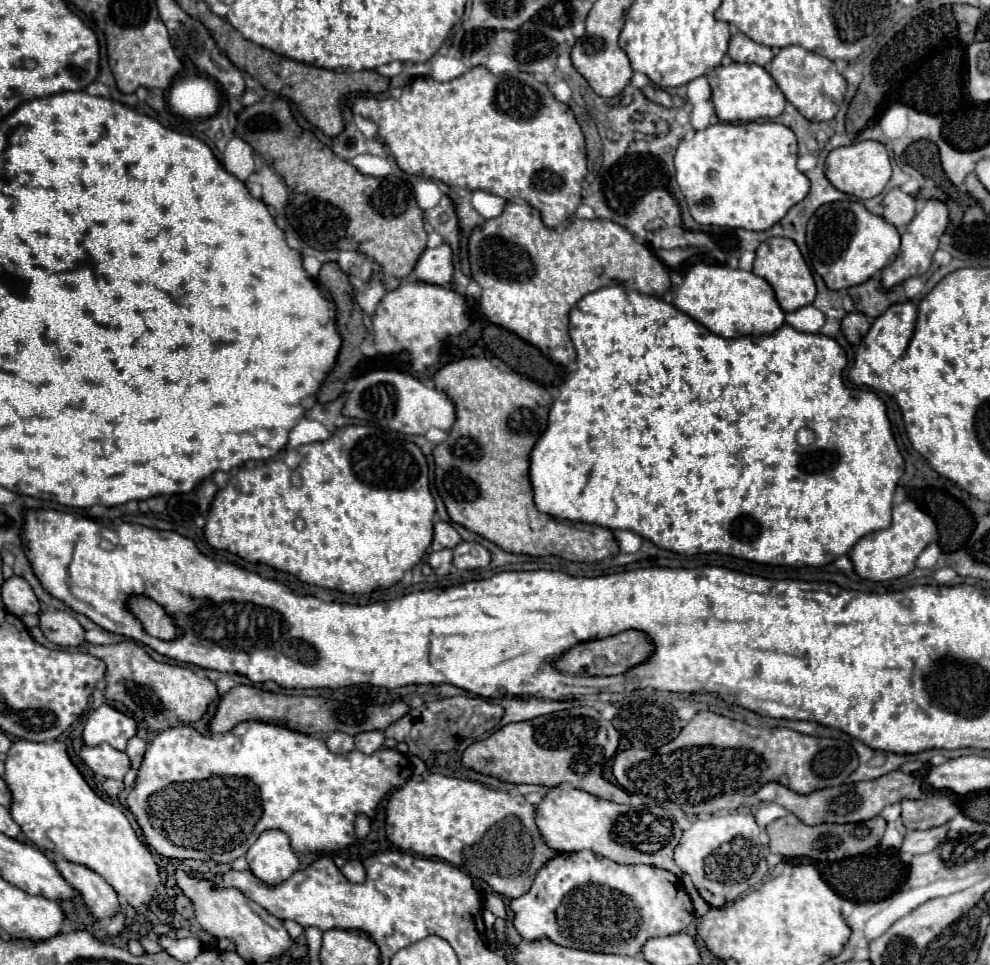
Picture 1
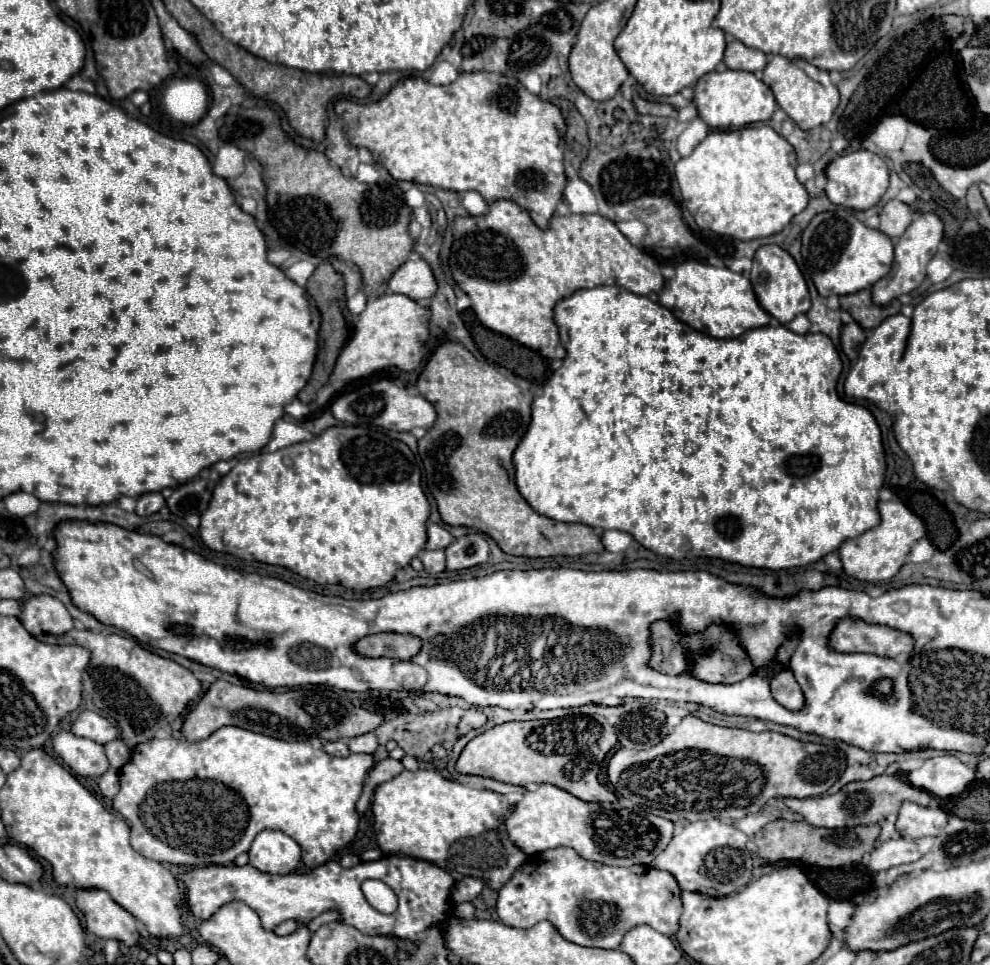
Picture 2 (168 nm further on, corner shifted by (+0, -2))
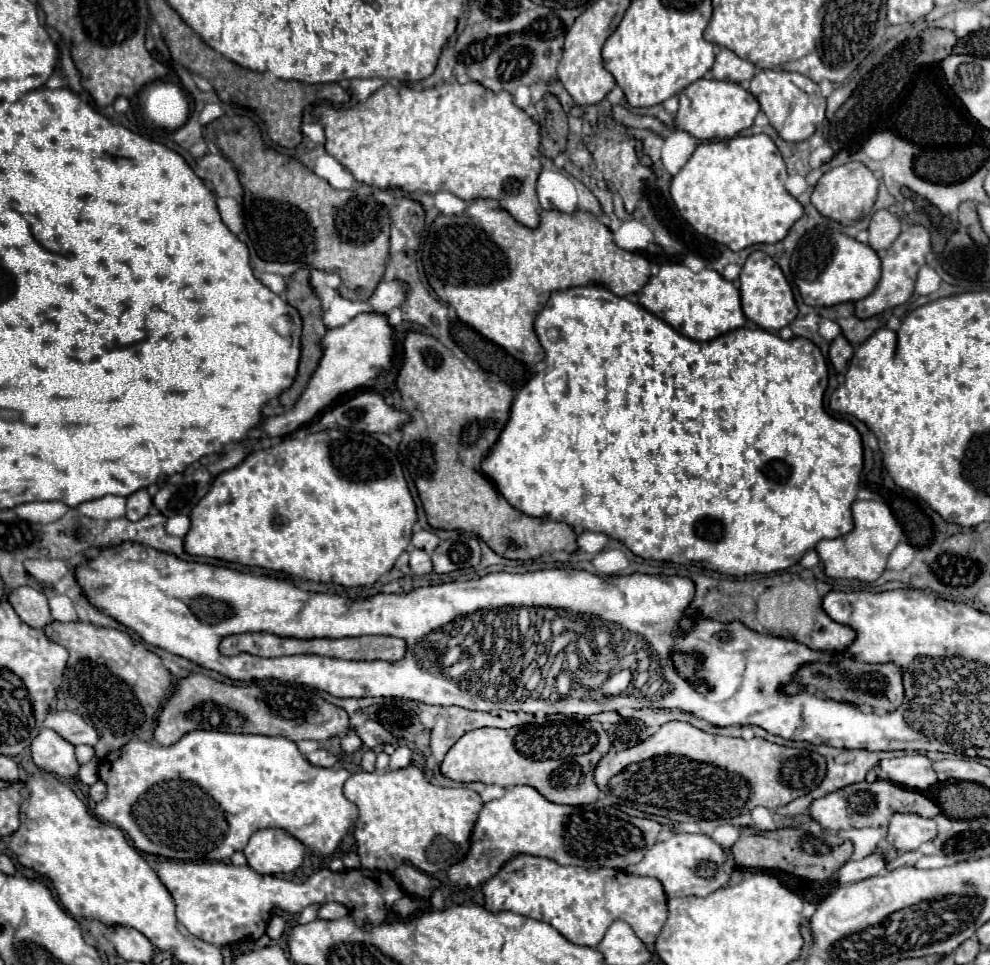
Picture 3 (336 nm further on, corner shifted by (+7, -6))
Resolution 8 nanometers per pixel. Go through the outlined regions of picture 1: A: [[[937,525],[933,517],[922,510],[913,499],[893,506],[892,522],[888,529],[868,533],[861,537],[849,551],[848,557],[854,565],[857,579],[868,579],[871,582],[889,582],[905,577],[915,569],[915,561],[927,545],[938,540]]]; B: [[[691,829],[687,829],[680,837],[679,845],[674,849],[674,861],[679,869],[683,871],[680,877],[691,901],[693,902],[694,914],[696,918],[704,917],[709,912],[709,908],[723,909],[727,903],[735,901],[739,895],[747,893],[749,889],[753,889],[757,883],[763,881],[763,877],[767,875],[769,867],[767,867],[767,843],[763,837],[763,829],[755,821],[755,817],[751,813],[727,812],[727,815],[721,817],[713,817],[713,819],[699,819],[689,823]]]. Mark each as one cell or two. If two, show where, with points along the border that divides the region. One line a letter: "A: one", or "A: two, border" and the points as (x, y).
A: one
B: two, border (683, 874), (685, 873), (690, 878), (697, 892), (710, 907)

